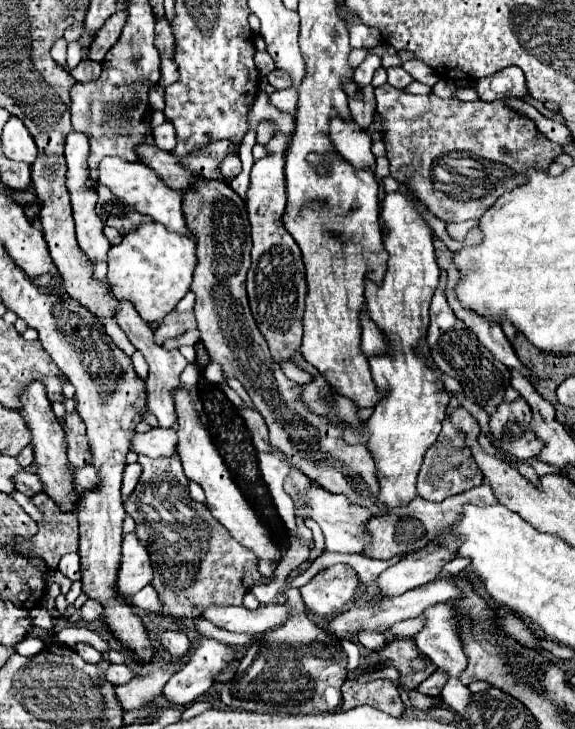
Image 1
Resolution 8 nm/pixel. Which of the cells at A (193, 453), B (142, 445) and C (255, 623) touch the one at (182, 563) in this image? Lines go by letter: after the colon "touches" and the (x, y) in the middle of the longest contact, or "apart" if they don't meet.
A: touches (236, 540)
B: touches (160, 457)
C: touches (221, 606)

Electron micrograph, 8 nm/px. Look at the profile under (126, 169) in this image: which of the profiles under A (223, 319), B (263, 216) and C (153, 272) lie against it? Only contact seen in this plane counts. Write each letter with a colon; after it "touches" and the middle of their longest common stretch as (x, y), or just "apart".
A: touches (184, 216)
B: apart
C: touches (172, 230)

